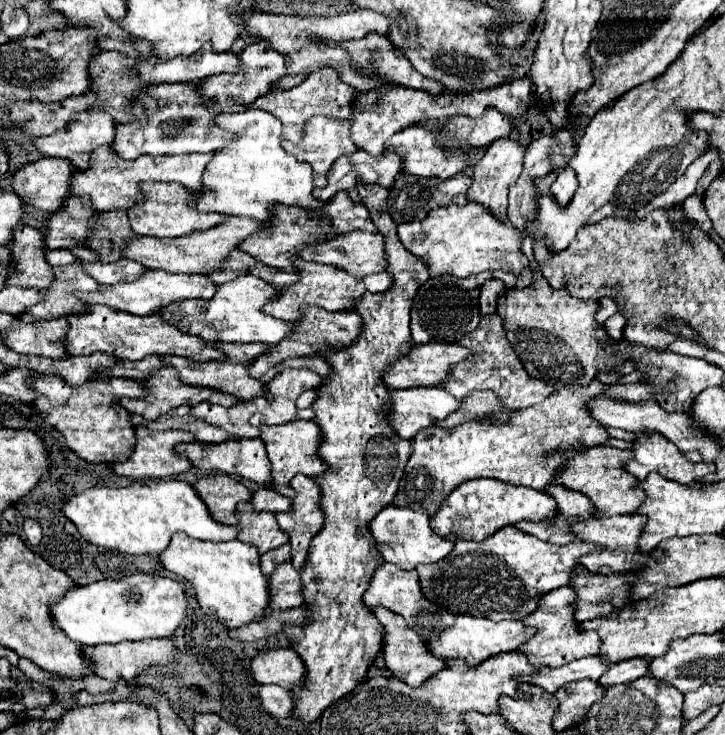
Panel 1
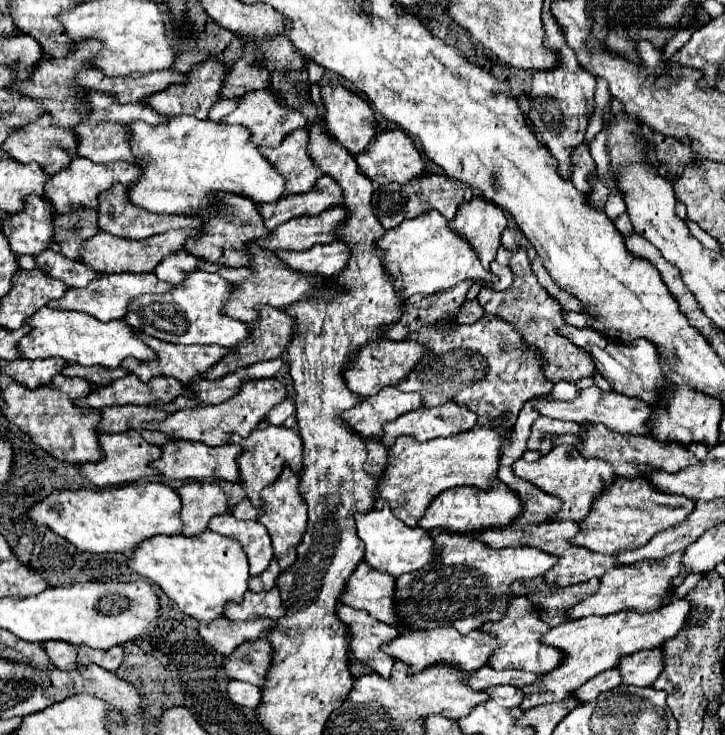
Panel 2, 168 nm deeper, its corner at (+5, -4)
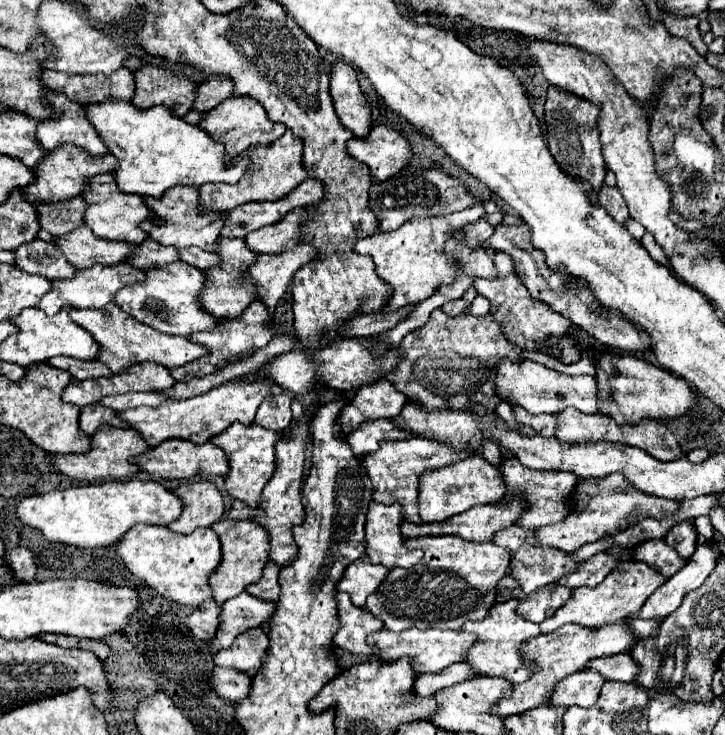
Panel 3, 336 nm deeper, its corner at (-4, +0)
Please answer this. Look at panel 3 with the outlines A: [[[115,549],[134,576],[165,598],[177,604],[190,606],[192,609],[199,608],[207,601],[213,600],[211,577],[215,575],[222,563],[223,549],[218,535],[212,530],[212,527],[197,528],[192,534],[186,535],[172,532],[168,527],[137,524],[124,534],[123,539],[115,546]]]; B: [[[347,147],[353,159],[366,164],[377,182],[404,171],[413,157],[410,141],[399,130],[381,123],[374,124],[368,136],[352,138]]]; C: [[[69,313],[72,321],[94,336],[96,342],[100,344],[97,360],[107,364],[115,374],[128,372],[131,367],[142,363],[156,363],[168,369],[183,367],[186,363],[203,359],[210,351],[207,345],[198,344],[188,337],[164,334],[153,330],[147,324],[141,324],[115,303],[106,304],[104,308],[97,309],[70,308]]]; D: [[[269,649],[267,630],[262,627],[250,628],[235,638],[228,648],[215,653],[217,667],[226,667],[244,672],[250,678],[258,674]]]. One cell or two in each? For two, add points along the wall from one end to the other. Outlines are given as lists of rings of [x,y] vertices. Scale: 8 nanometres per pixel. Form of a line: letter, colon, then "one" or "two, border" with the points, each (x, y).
A: one
B: one
C: one
D: one

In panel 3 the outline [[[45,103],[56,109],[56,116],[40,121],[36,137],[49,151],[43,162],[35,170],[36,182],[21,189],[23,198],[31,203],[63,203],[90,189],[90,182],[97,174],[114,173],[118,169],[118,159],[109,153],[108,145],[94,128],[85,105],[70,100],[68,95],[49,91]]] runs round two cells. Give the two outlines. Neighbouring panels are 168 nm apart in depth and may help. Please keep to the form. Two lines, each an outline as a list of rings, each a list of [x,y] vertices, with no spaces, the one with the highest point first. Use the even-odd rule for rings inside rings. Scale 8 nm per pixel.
[[[49,91],[49,95],[45,97],[45,103],[56,109],[56,116],[49,118],[49,120],[40,121],[38,129],[36,129],[36,137],[45,150],[51,151],[64,144],[74,144],[74,146],[81,148],[85,152],[89,152],[91,157],[105,156],[109,154],[108,145],[103,142],[102,137],[94,128],[88,113],[86,113],[85,105],[79,104],[75,100],[70,100],[68,95]]]
[[[64,144],[49,151],[43,162],[33,169],[37,173],[36,182],[22,188],[22,195],[31,203],[63,203],[76,196],[83,197],[83,194],[90,189],[92,178],[97,174],[114,173],[118,166],[118,159],[110,153],[91,157],[89,152],[81,150],[74,144]]]

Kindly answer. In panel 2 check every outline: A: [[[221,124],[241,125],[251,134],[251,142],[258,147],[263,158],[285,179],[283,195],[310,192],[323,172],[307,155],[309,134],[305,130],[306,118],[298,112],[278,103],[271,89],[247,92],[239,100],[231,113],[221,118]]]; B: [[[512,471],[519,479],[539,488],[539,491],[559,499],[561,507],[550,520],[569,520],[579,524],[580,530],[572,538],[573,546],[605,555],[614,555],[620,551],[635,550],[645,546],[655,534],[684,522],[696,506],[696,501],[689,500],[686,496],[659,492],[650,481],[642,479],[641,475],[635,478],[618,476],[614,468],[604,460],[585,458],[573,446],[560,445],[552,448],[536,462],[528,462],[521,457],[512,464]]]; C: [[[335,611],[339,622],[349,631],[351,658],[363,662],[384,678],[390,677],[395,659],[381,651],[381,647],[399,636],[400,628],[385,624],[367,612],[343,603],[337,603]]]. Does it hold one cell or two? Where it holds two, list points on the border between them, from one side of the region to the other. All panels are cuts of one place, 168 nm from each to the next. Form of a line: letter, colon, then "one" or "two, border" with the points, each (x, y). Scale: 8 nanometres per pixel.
A: two, border (303, 127), (293, 129), (279, 145), (274, 147), (260, 145), (258, 147)
B: two, border (616, 475), (614, 480), (593, 501), (589, 508), (589, 513), (578, 523)
C: one

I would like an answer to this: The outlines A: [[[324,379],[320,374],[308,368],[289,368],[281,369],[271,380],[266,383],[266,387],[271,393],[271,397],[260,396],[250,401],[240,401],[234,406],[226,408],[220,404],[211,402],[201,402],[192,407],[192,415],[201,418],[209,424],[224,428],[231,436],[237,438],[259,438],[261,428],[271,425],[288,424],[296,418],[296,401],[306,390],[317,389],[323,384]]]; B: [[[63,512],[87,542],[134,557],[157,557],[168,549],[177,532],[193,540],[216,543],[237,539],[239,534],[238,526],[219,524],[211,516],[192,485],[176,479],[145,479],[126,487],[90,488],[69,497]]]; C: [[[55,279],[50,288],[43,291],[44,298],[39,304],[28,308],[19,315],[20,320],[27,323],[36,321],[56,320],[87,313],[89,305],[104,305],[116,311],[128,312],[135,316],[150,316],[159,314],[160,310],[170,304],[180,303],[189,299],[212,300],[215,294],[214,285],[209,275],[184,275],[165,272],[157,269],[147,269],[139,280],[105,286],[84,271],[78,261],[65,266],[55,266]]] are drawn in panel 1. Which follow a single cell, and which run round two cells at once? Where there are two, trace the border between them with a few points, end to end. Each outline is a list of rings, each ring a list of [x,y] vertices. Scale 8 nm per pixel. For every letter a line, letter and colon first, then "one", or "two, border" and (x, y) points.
A: one
B: one
C: two, border (103, 285), (99, 290), (80, 291), (76, 295), (88, 305)

